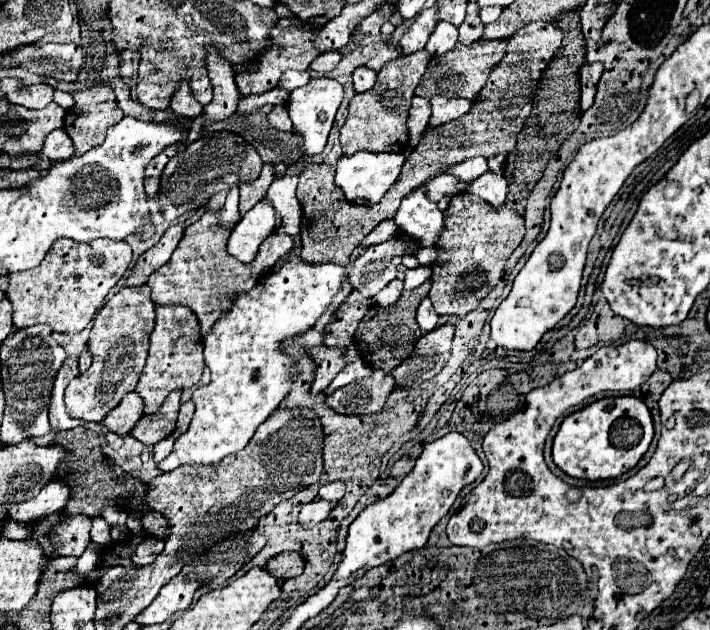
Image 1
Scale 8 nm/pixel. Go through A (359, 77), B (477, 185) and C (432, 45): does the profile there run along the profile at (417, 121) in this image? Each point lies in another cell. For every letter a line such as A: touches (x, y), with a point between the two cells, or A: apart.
A: apart
B: apart
C: apart

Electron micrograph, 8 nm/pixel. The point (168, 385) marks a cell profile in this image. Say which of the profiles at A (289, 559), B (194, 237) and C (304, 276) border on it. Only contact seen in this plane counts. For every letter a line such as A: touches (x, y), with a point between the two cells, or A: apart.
A: apart
B: touches (190, 309)
C: touches (203, 351)

